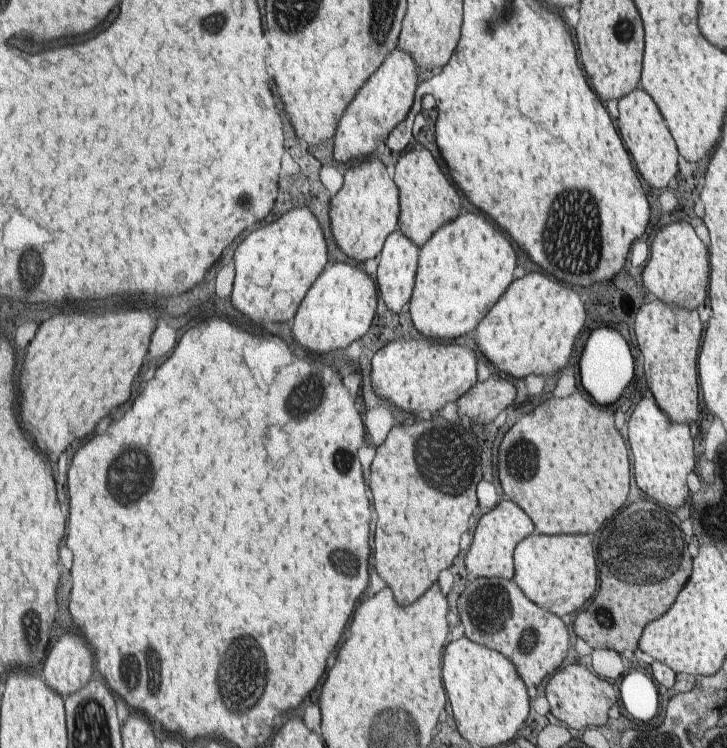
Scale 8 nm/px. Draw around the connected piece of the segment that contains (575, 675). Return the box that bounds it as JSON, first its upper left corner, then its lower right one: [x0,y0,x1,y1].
[546,664,618,730]

